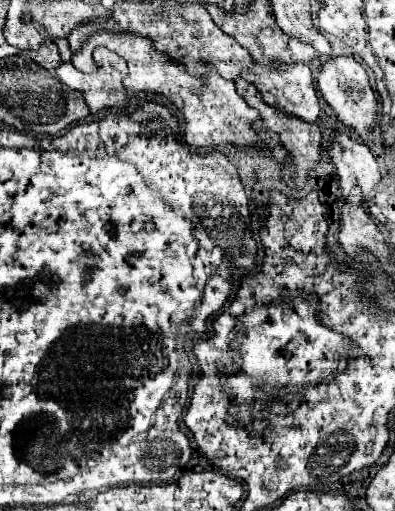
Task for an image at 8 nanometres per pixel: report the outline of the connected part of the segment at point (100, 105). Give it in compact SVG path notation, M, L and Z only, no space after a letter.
M104 48L94 50L94 60L98 62L98 70L92 74L78 72L72 62L64 62L58 66L56 76L70 86L72 90L82 92L92 114L100 116L106 110L128 110L128 96L124 92L124 74L110 66L108 56L104 56Z

